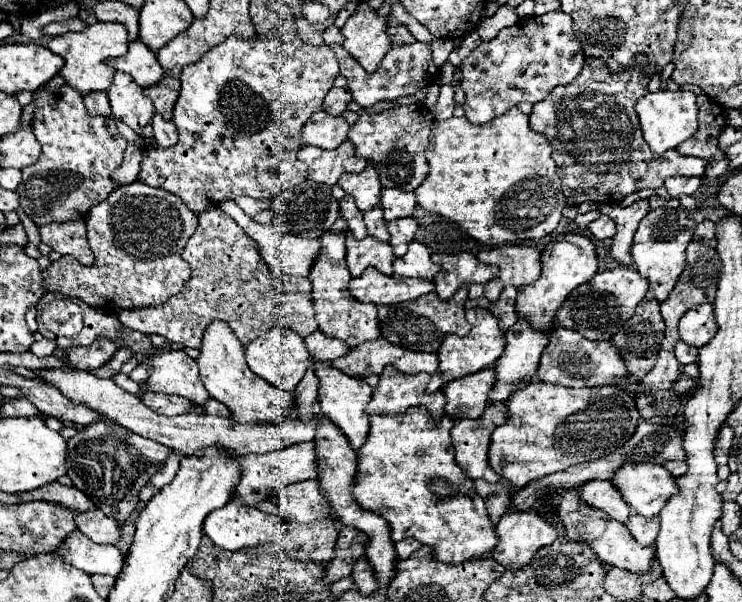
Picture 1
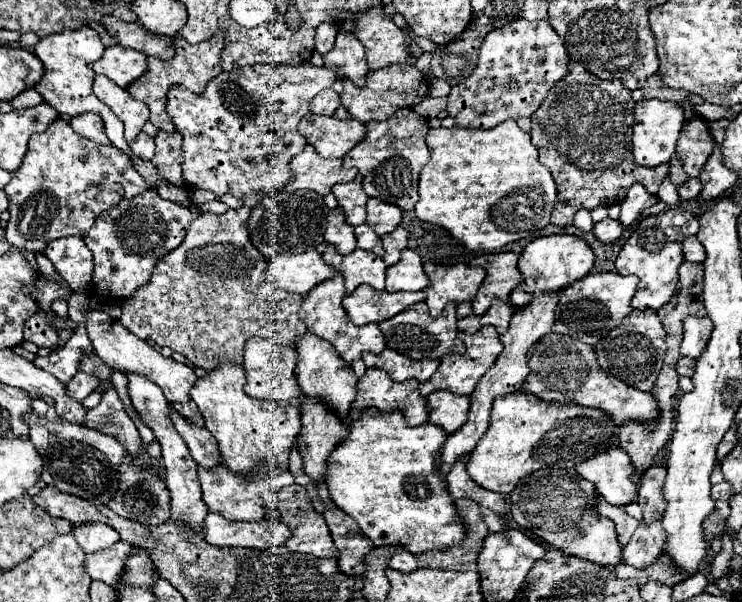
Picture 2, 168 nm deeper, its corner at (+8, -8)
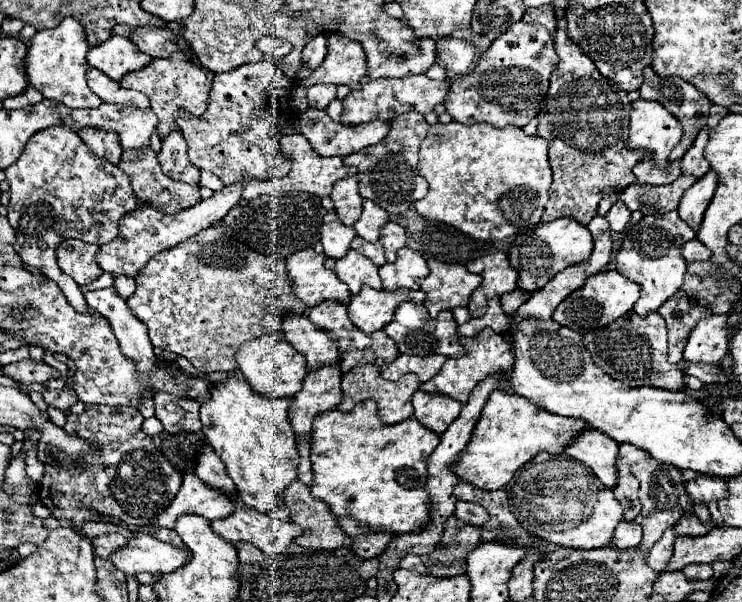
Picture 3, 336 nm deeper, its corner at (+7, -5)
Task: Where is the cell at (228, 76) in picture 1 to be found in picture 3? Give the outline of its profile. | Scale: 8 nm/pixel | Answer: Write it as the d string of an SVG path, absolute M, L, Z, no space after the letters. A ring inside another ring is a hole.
M272 61L248 63L240 69L214 75L206 113L194 117L182 111L176 117L176 125L188 143L190 163L198 171L212 171L224 185L234 185L246 177L264 181L284 177L290 171L290 159L282 153L274 131L286 129L296 117L290 105L294 87L296 81L286 77Z

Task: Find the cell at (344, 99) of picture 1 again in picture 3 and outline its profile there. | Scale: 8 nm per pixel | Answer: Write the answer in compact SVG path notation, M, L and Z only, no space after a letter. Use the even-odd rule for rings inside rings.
M318 83L308 89L308 105L316 109L326 109L330 101L336 99L336 85L332 83Z

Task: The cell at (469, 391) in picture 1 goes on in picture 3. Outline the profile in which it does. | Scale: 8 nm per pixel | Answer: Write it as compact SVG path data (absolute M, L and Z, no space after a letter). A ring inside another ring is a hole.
M416 391L412 397L412 405L414 417L436 433L444 433L448 425L460 415L462 409L462 403L458 403L456 399L426 391Z

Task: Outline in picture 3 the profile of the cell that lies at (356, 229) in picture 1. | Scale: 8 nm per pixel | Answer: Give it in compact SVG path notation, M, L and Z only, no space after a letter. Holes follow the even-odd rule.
M334 209L324 215L324 223L320 227L320 241L324 245L324 255L332 259L340 259L348 253L350 241L356 237L352 227L346 227Z

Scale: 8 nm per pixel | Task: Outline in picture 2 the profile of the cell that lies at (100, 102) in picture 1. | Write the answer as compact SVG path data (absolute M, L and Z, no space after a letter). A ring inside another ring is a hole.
M83 114L83 116L75 116L69 120L69 124L73 126L73 130L83 136L89 138L97 144L111 144L105 136L105 128L103 128L103 120L99 114Z

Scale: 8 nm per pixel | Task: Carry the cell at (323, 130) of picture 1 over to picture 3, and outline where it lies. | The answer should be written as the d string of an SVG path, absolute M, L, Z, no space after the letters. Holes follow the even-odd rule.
M308 107L300 115L300 133L308 139L312 149L316 149L316 153L320 153L324 157L330 157L330 155L346 157L346 155L358 153L360 149L382 141L384 135L388 133L388 125L390 125L388 121L370 121L370 123L364 123L364 125L344 125L344 123L332 121L326 111L312 109L312 107Z

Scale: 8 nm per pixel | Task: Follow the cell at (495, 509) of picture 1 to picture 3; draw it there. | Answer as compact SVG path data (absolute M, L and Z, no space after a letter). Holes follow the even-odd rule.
M456 515L448 517L444 523L442 539L432 553L422 555L422 563L428 575L452 577L466 573L466 557L480 543L480 527L460 521Z

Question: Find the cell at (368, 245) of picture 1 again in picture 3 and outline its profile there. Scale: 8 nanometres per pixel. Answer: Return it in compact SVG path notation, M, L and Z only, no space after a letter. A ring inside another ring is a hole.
M350 249L342 259L326 259L324 263L348 285L352 295L356 295L362 285L370 285L372 289L382 289L378 267L368 257L364 257L354 249Z

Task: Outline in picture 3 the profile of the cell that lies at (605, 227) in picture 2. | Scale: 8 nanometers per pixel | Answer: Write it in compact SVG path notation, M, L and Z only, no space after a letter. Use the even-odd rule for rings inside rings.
M616 201L616 203L612 205L612 209L606 213L606 221L610 223L610 229L612 229L612 231L616 231L616 233L624 231L626 225L628 225L628 221L630 221L630 211L628 211L628 207L624 207L622 201Z

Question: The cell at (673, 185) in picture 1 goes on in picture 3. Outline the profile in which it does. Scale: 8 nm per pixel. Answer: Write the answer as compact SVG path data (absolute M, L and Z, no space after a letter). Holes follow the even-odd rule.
M646 67L646 69L644 69L644 83L642 83L642 87L640 87L640 97L642 97L642 99L654 99L654 101L664 103L664 107L666 107L672 115L676 115L676 119L680 119L680 123L682 123L682 127L684 127L684 135L682 135L680 143L678 143L678 145L672 149L672 153L670 153L670 161L672 161L672 163L674 163L674 161L680 161L680 159L684 157L684 153L690 149L690 145L692 145L692 141L696 139L698 131L706 125L708 109L710 109L710 105L712 105L710 99L704 97L704 93L700 93L694 85L690 85L688 81L684 81L684 79L680 79L680 77L666 77L666 79L656 77L656 73L654 73L652 67Z

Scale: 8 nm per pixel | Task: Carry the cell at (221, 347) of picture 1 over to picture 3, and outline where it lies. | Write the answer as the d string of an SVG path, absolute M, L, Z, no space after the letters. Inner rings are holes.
M228 375L212 385L210 397L200 407L202 433L222 457L226 471L236 485L238 497L244 505L262 513L268 513L282 497L288 483L296 479L298 447L288 419L288 405L288 397L260 397L250 389L246 379Z

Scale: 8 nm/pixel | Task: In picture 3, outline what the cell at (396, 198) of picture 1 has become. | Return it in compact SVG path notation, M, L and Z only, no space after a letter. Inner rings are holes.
M364 199L364 203L362 203L362 217L358 219L358 223L354 225L354 229L356 229L356 233L362 237L362 239L366 239L366 241L378 241L378 237L380 237L380 231L382 231L382 227L388 223L388 219L390 219L390 213L386 211L386 209L382 209L380 205L376 205L374 201L368 201L368 199Z

